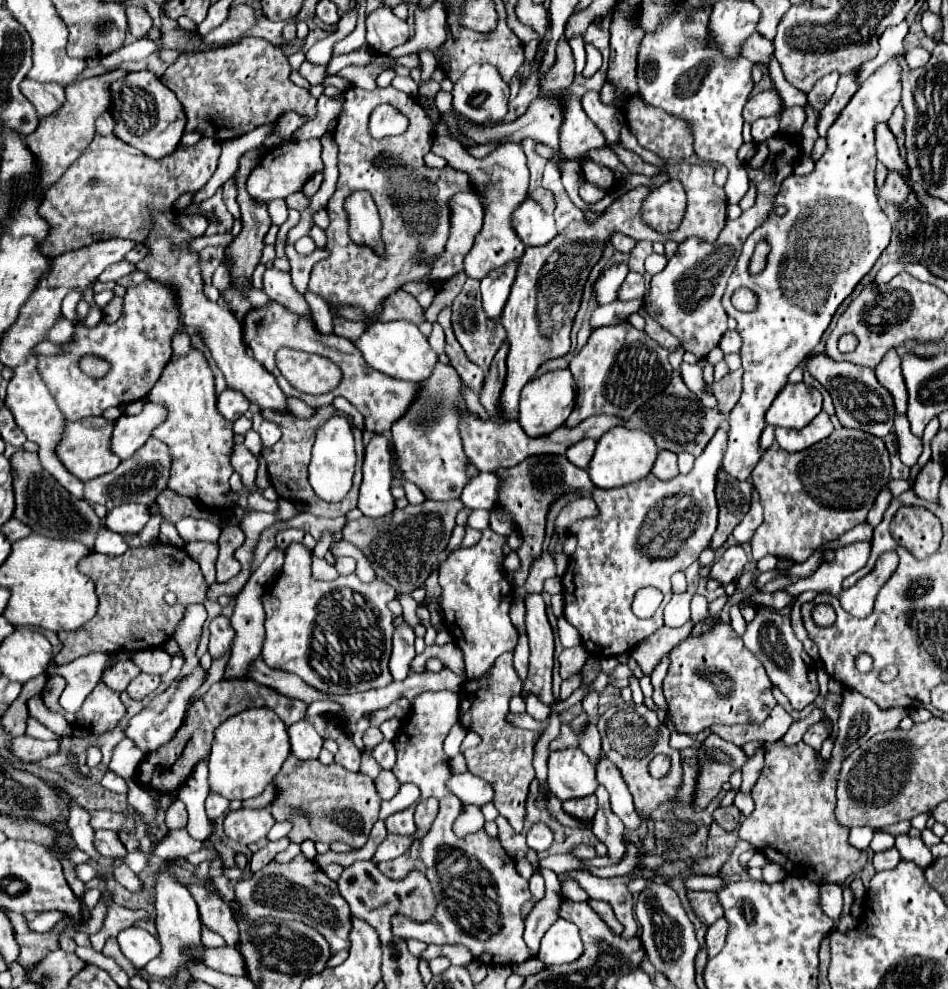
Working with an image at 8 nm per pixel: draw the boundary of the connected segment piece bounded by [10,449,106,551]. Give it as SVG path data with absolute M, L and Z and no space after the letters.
M16 451L10 457L12 463L12 479L14 479L14 493L16 493L16 511L14 517L18 517L22 523L26 523L34 533L52 537L52 539L74 539L84 543L90 551L94 549L94 541L100 529L104 529L104 521L96 517L90 503L84 499L74 499L44 471L40 465L40 459L36 453L28 451Z

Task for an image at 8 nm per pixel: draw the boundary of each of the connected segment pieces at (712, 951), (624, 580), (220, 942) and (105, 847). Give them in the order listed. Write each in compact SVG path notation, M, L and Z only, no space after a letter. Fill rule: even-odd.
M724 917L720 921L716 921L714 925L708 927L708 931L706 931L706 943L708 943L708 957L710 959L716 957L722 951L722 947L726 945L728 927L730 925L728 925L728 921Z
M724 425L696 457L694 469L688 475L676 475L670 481L648 475L626 487L596 489L592 497L600 509L598 517L572 525L578 547L562 577L564 617L578 629L582 645L590 655L598 659L618 657L662 627L662 611L672 597L670 577L674 571L684 571L696 561L716 531L716 477L726 437L728 427ZM648 585L660 589L664 601L650 619L638 619L630 605L634 593Z
M204 927L204 931L202 931L202 943L204 943L206 947L226 947L226 941L224 941L220 935L216 935L216 933L212 933L210 929L206 929L206 927Z
M96 831L94 839L96 839L96 849L98 849L104 857L108 857L108 859L112 859L112 861L124 859L124 857L128 855L128 851L126 851L126 847L122 845L122 841L120 841L120 837L118 837L116 831Z

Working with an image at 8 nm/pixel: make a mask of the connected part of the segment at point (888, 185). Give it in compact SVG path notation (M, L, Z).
M888 173L884 187L878 191L880 201L894 203L894 205L904 203L908 195L910 195L910 191L908 191L908 185L904 183L904 179L900 179L900 175L892 175L892 173Z

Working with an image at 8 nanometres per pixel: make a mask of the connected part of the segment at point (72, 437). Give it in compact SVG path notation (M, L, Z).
M104 417L66 421L62 439L56 445L56 457L62 461L62 465L68 469L68 473L72 473L80 481L90 481L90 479L96 479L104 473L110 473L120 465L120 459L116 459L116 455L112 455L108 451L110 433L112 433L112 423L106 421Z

